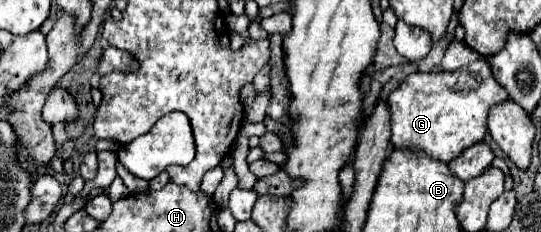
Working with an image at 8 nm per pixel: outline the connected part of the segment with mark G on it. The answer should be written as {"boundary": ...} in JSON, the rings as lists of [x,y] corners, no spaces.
{"boundary":[[[480,58],[478,64],[472,64],[472,70],[470,70],[470,76],[478,80],[476,88],[464,90],[458,84],[458,78],[462,72],[468,72],[468,68],[454,70],[454,72],[438,70],[428,74],[416,72],[416,74],[410,74],[398,86],[398,90],[390,92],[388,106],[392,114],[392,138],[390,138],[392,146],[396,148],[418,146],[432,158],[450,162],[472,144],[478,144],[484,140],[484,134],[488,132],[486,120],[488,120],[490,108],[498,102],[504,102],[510,96],[506,94],[506,88],[502,88],[494,80],[490,66],[484,62],[484,58]]]}

